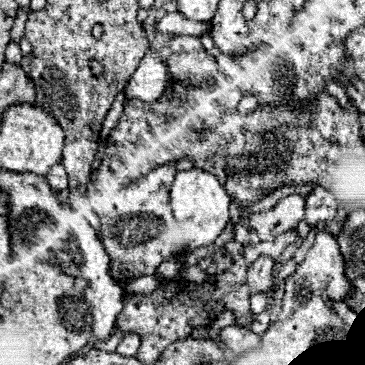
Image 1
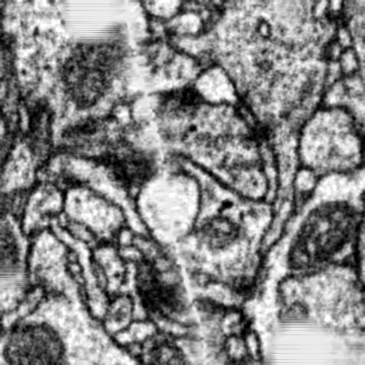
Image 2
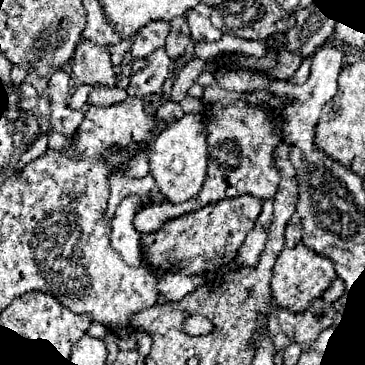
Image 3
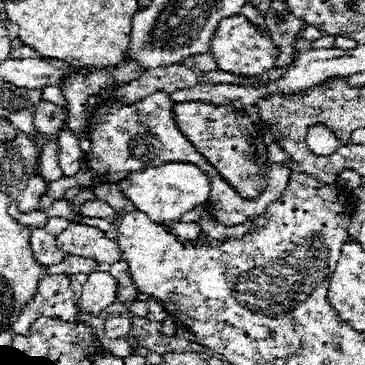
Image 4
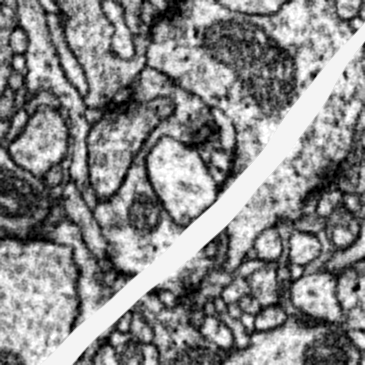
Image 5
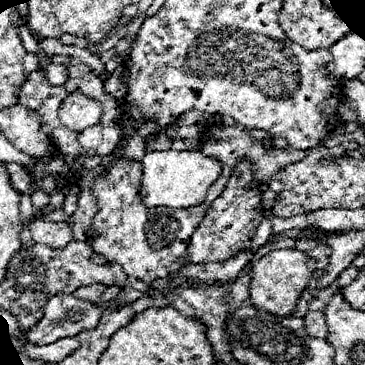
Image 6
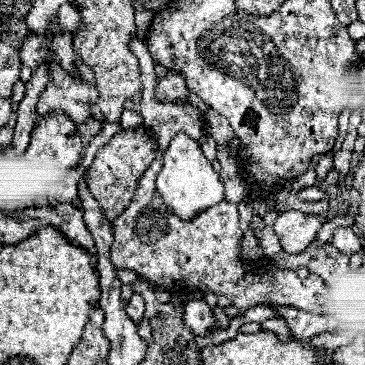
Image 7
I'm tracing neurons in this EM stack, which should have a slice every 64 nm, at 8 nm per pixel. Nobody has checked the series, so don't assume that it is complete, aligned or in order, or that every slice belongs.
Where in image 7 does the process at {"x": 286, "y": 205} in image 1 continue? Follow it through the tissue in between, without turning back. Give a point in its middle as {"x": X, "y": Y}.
{"x": 282, "y": 80}

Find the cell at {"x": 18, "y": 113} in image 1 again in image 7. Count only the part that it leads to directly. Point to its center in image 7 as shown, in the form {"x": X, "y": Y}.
{"x": 55, "y": 148}

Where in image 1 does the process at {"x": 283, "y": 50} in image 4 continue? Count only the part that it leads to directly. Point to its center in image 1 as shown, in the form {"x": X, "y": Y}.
{"x": 12, "y": 86}

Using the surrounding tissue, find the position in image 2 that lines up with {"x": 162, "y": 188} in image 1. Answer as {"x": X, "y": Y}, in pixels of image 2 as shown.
{"x": 206, "y": 196}

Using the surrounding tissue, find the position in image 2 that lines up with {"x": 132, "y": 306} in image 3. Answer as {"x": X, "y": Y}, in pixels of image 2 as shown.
{"x": 183, "y": 54}

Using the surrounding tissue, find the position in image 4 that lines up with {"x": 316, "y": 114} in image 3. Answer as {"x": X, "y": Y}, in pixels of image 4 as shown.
{"x": 83, "y": 69}

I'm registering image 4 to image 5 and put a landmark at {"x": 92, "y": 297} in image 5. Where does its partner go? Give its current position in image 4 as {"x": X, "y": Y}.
{"x": 74, "y": 82}

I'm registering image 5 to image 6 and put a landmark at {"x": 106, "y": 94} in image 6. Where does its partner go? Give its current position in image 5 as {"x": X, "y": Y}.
{"x": 306, "y": 210}

